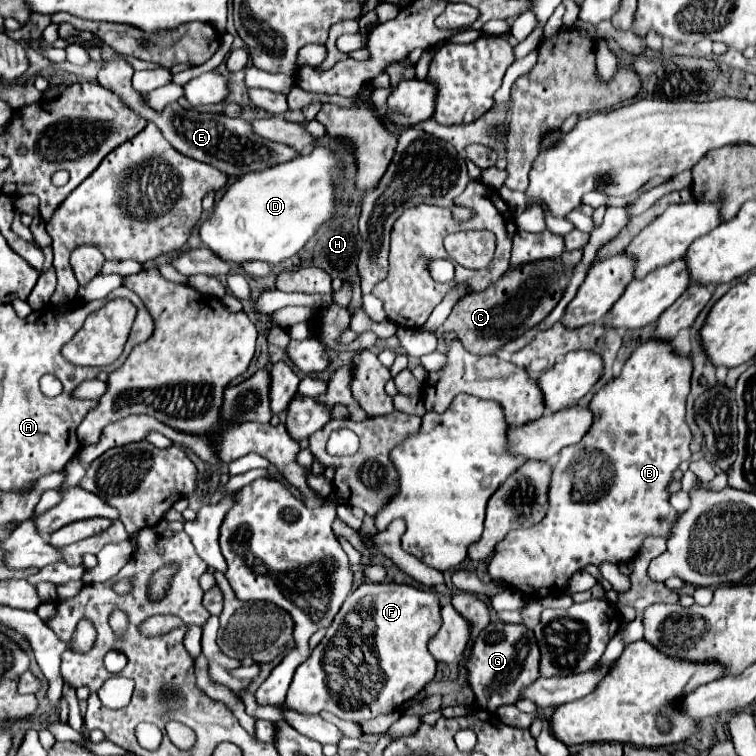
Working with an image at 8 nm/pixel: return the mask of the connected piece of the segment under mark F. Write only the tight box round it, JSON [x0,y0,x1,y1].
[286,583,442,721]

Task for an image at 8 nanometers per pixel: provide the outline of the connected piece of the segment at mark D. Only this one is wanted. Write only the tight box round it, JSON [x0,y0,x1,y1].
[200,145,336,267]

